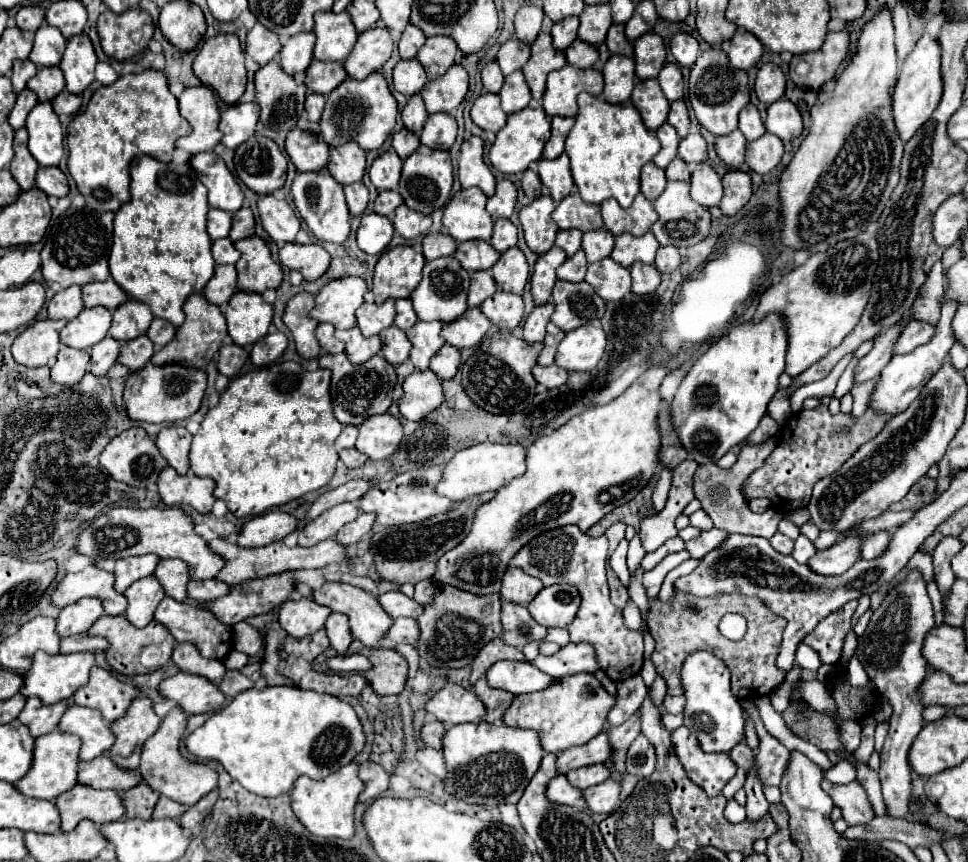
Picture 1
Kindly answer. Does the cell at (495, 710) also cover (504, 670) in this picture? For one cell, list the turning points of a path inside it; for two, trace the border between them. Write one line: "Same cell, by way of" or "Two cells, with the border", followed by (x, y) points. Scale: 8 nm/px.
Two cells, with the border (484, 678), (486, 679), (487, 685), (489, 687), (492, 687), (493, 689), (502, 689), (503, 691), (508, 691), (510, 694), (513, 694), (514, 696)

